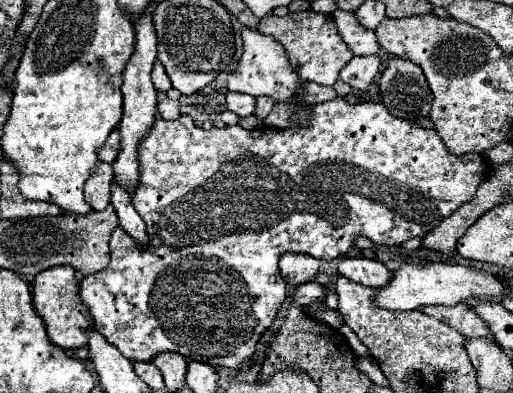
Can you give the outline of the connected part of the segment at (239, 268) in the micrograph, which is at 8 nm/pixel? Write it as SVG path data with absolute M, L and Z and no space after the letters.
M334 97L326 103L314 105L310 113L310 123L300 129L258 127L254 131L246 131L238 125L224 129L218 127L200 129L194 125L192 117L188 115L180 115L178 119L158 117L152 127L152 133L140 145L140 185L132 195L132 205L148 225L150 245L146 249L138 247L136 241L132 241L130 235L126 235L124 229L120 227L112 231L110 263L106 269L94 275L86 275L82 279L80 297L90 307L90 313L94 317L94 329L132 363L136 361L150 363L156 355L172 351L172 353L180 353L186 359L208 363L212 367L242 369L248 367L250 359L254 359L256 343L270 329L282 303L288 299L288 287L284 285L278 271L278 259L282 253L294 251L322 261L332 261L336 257L342 257L350 247L354 247L356 237L368 237L376 245L400 245L412 237L422 237L432 229L436 229L462 203L470 201L486 175L488 175L488 161L484 161L482 155L476 153L466 153L464 157L452 155L444 147L442 139L434 129L422 129L406 119L398 119L382 103L372 103L372 101L350 105L344 97Z

